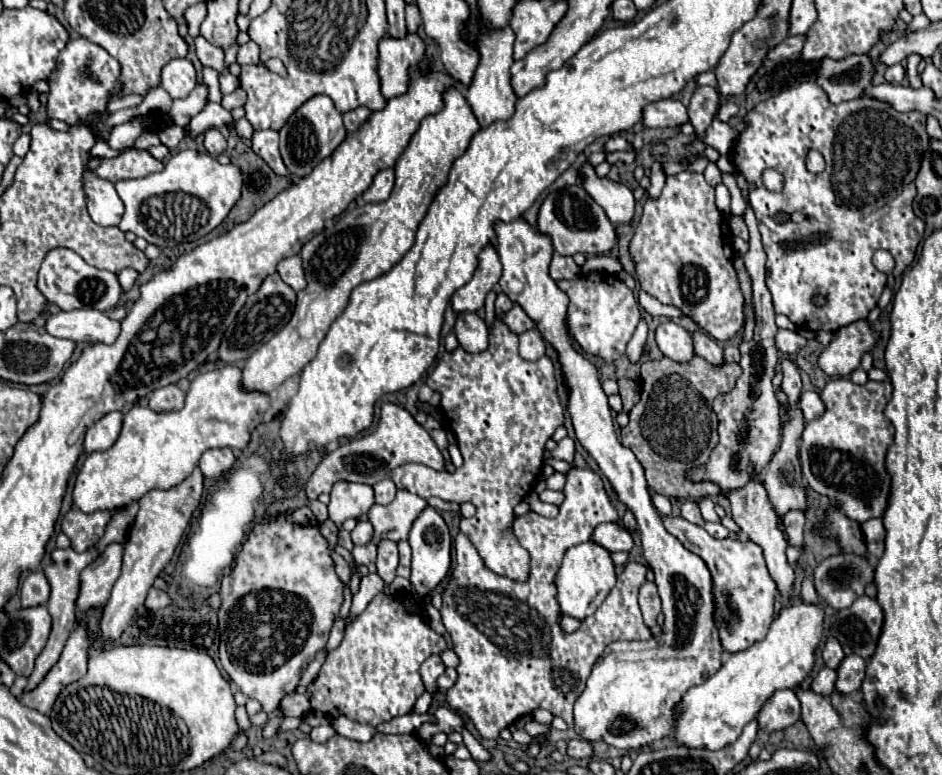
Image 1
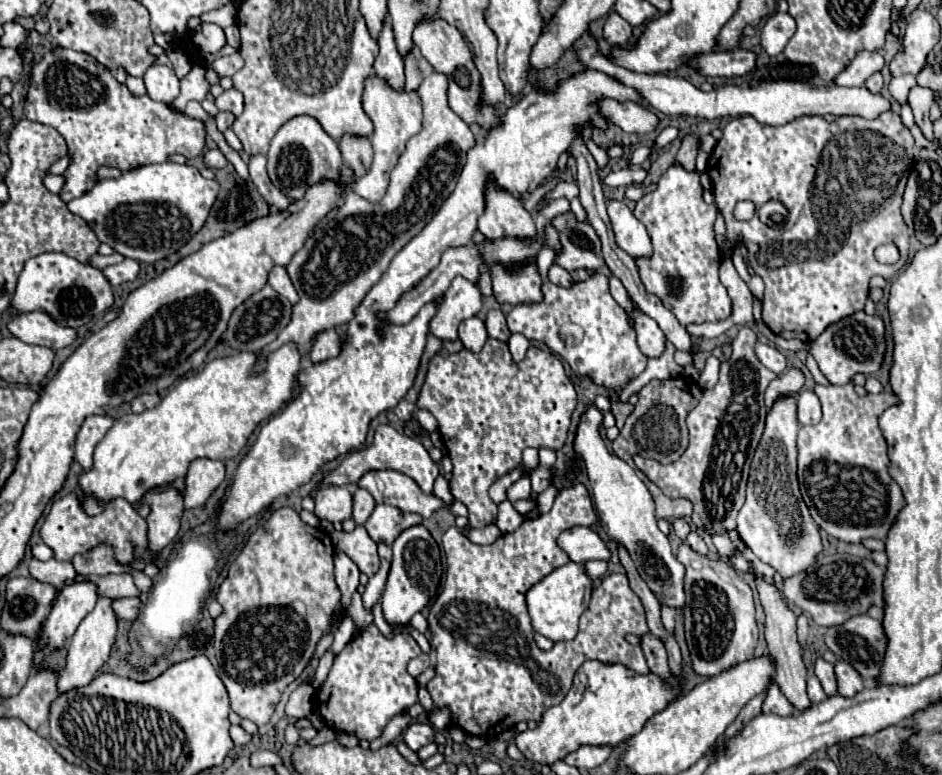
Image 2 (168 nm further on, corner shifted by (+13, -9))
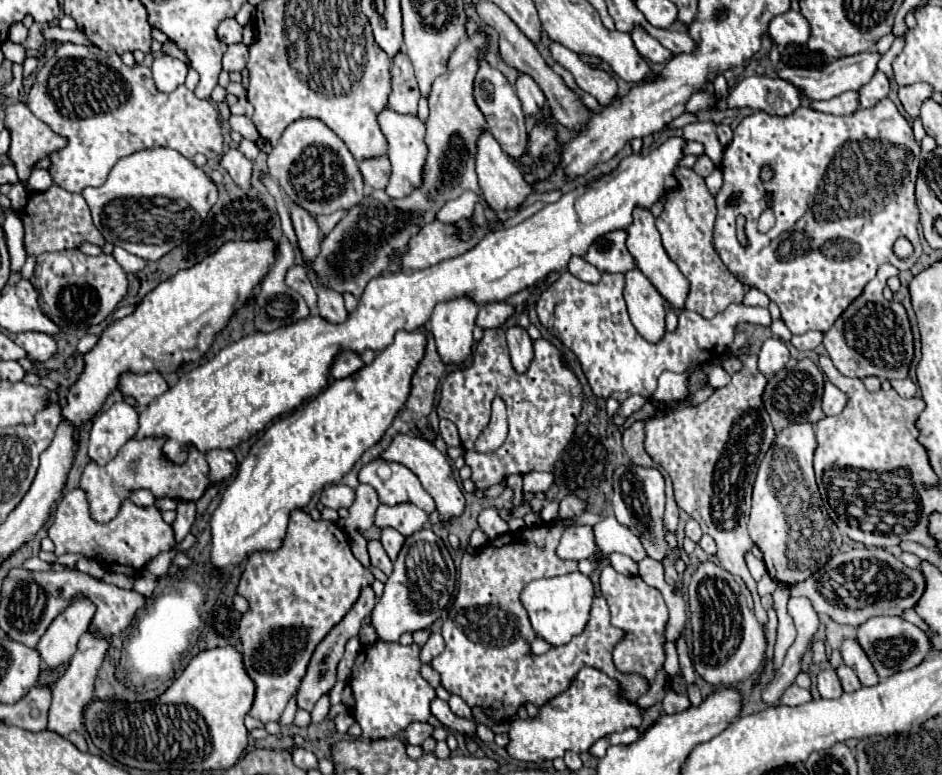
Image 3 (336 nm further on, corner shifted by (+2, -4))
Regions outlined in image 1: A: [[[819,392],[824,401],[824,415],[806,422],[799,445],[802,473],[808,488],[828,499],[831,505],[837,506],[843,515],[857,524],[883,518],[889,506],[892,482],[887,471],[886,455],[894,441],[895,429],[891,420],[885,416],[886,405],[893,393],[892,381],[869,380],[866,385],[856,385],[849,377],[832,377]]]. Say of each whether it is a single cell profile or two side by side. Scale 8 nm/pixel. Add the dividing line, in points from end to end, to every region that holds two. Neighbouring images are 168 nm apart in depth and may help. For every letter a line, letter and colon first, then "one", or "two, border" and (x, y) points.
A: one

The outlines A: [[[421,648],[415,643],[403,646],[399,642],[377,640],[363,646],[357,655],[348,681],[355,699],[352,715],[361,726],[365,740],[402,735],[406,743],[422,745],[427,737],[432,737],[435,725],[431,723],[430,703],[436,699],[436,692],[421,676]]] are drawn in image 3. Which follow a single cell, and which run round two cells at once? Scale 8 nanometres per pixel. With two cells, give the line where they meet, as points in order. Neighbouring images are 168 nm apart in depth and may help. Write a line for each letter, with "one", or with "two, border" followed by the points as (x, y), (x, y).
A: two, border (430, 721), (415, 720), (401, 734)

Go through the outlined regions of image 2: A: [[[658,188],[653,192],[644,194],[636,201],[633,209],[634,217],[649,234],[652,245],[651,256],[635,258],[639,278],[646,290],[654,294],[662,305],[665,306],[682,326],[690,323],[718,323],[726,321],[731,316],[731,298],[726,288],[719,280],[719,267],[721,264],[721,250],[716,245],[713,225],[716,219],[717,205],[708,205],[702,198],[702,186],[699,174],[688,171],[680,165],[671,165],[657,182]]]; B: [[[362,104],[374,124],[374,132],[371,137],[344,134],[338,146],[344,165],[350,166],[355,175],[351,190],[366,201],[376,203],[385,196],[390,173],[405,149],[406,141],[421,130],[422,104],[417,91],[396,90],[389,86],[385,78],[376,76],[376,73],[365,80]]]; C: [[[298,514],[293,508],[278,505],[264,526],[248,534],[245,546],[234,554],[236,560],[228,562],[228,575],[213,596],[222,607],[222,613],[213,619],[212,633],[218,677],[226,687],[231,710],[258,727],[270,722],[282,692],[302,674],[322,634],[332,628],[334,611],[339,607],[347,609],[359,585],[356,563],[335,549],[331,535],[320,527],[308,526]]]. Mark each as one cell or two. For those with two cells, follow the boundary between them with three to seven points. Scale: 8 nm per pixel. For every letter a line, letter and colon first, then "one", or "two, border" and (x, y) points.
A: one
B: two, border (369, 137), (372, 159), (365, 173), (355, 179)
C: two, border (336, 550), (332, 555), (332, 562), (335, 582), (341, 593), (340, 606)

